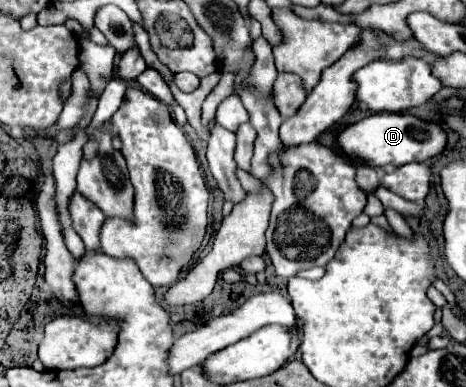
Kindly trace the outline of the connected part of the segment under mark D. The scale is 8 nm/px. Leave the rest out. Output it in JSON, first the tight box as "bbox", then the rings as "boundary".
{"bbox":[335,113,447,167],"boundary":[[[375,113],[369,115],[349,127],[345,127],[335,143],[343,151],[343,155],[351,157],[353,161],[365,163],[369,167],[399,167],[413,161],[425,161],[443,151],[447,141],[445,131],[431,121],[417,119],[413,115],[401,113]]]}

